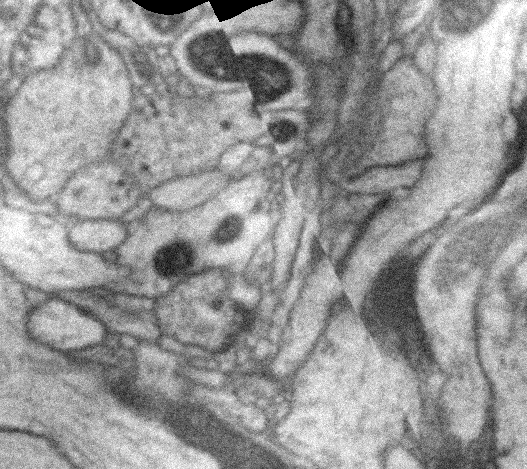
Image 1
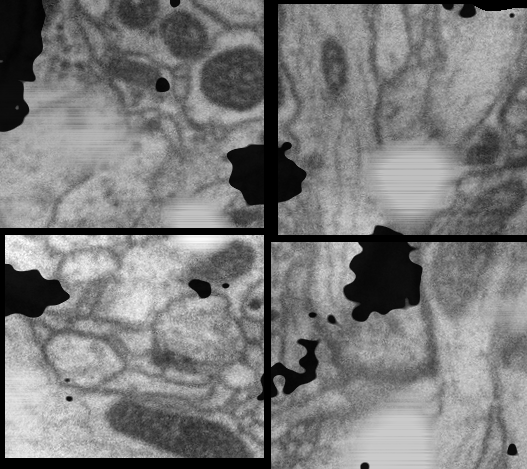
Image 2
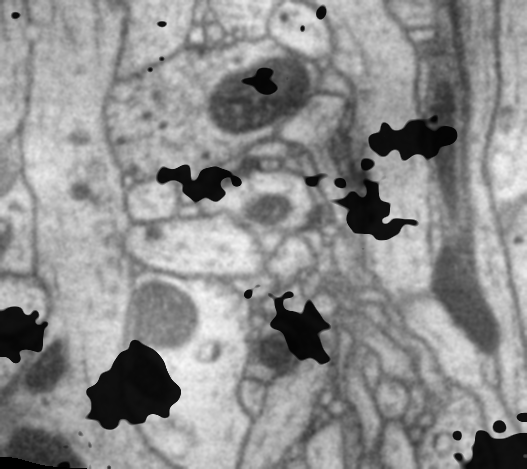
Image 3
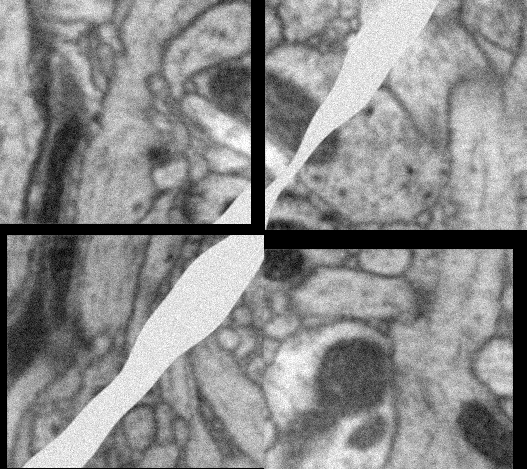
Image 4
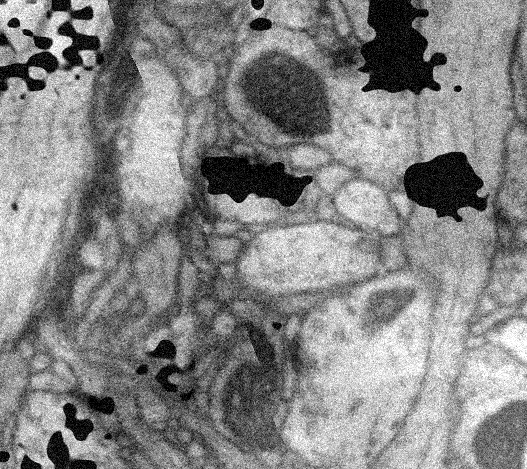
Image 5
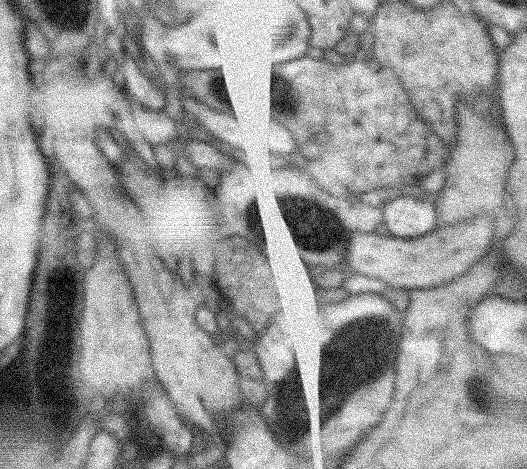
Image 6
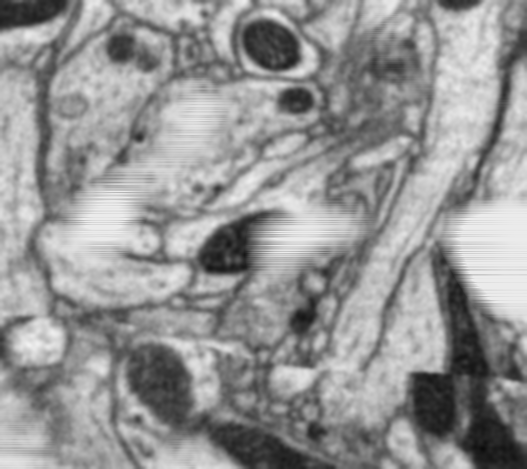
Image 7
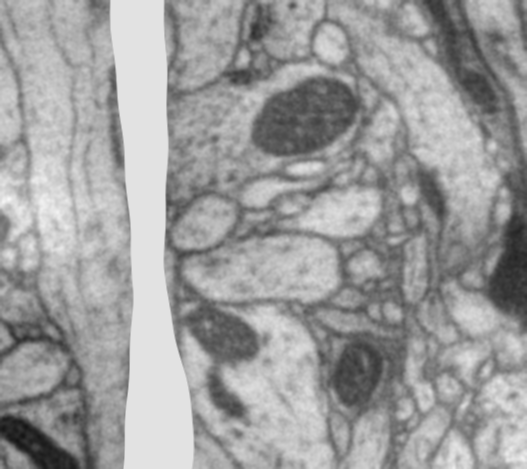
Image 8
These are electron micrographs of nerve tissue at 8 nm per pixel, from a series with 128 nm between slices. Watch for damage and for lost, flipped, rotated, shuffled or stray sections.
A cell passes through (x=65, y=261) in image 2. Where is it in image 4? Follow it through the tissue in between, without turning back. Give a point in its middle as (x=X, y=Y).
(x=381, y=257)

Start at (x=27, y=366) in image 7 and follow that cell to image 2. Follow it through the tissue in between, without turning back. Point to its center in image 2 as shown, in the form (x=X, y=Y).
(x=82, y=362)

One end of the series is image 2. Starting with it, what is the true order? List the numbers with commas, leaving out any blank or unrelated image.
2, 1, 7, 6, 4, 3, 8, 5

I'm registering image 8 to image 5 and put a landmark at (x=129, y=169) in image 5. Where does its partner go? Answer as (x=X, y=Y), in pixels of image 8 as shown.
(x=480, y=150)

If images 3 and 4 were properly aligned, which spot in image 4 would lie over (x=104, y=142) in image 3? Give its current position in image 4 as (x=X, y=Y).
(x=443, y=187)

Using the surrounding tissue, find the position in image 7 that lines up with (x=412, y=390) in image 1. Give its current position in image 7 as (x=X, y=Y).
(x=440, y=346)

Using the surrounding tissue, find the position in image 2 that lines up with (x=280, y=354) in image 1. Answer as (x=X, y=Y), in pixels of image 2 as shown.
(x=303, y=398)

